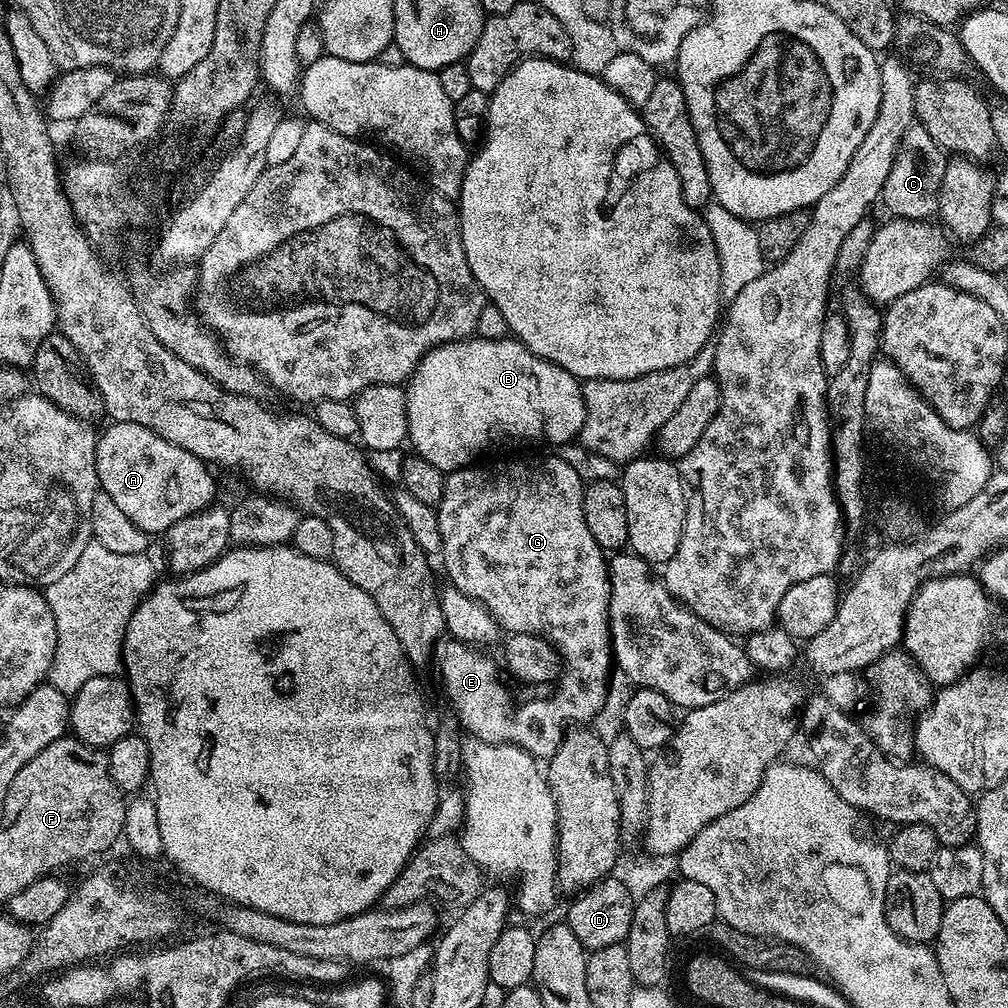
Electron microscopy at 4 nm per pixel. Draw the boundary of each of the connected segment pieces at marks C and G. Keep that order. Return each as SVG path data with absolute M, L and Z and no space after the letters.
M913 122L904 132L896 163L884 183L882 204L884 200L885 206L892 211L891 215L902 220L927 221L932 218L928 216L935 217L940 202L942 178L949 166L950 160L944 149L938 146L938 142L934 142L923 124Z
M540 456L537 460L512 460L509 464L500 464L495 468L488 464L485 468L477 466L465 466L450 472L444 478L444 493L440 499L436 511L438 530L441 534L440 552L444 556L444 568L448 571L451 587L464 593L471 600L477 600L485 610L495 618L497 624L505 633L529 632L531 636L540 636L554 649L555 655L564 663L564 673L560 676L560 685L556 688L556 696L549 700L528 700L525 704L517 706L513 712L508 712L507 707L498 708L493 712L487 711L481 716L475 717L471 721L470 728L476 732L475 739L485 740L488 744L512 744L516 748L526 750L530 755L537 758L550 758L556 753L557 746L564 740L566 733L573 726L584 726L592 720L600 711L604 704L610 700L610 671L614 664L612 655L612 637L608 627L608 607L612 597L612 583L608 581L609 561L606 559L605 549L594 542L594 534L586 526L586 518L582 514L582 498L586 487L585 481L580 481L580 472L572 464L567 464L564 460L559 460L556 456Z

